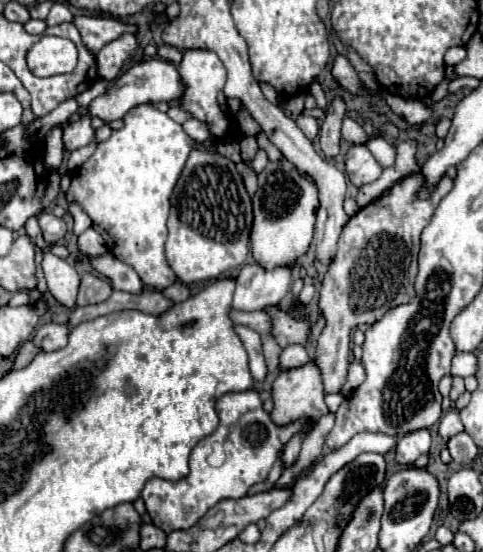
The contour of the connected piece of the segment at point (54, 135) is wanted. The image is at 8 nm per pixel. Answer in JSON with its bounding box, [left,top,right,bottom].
[43,122,69,170]

